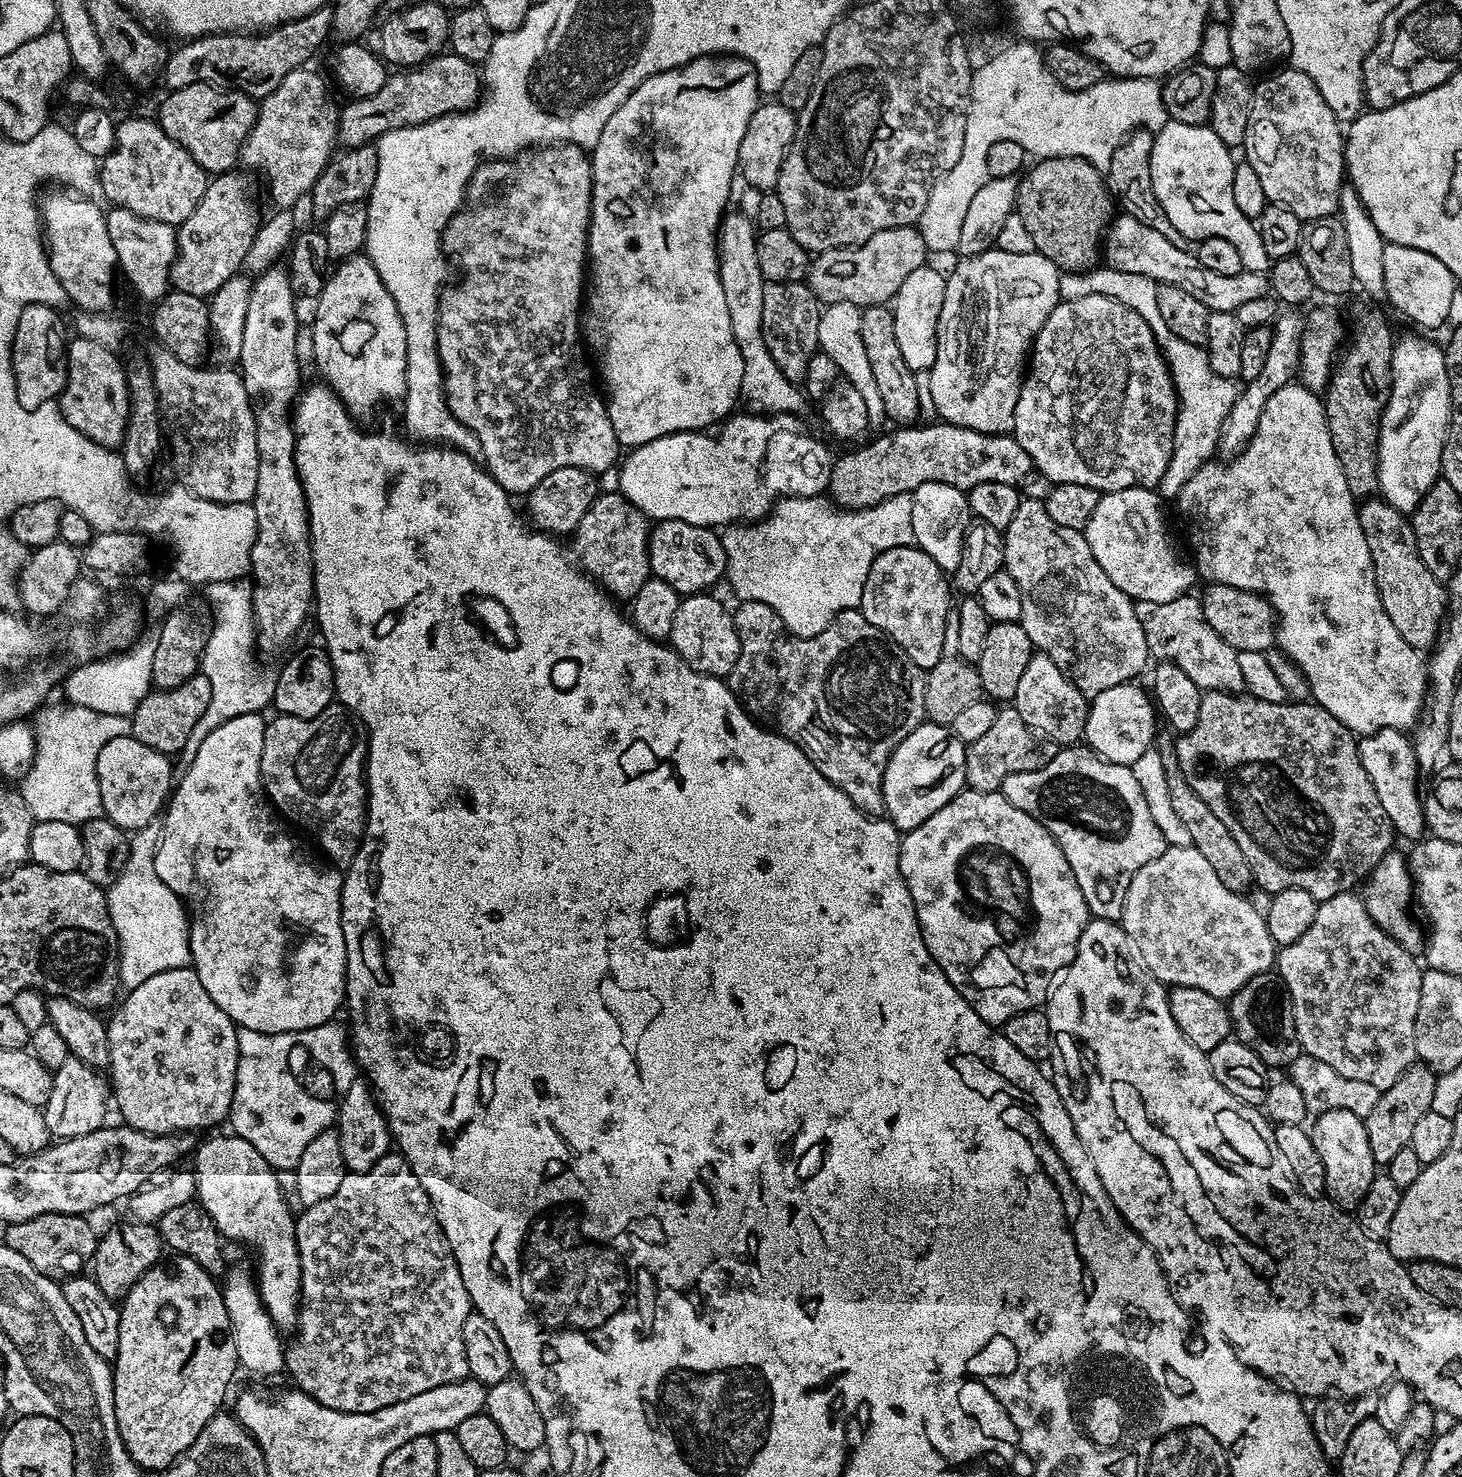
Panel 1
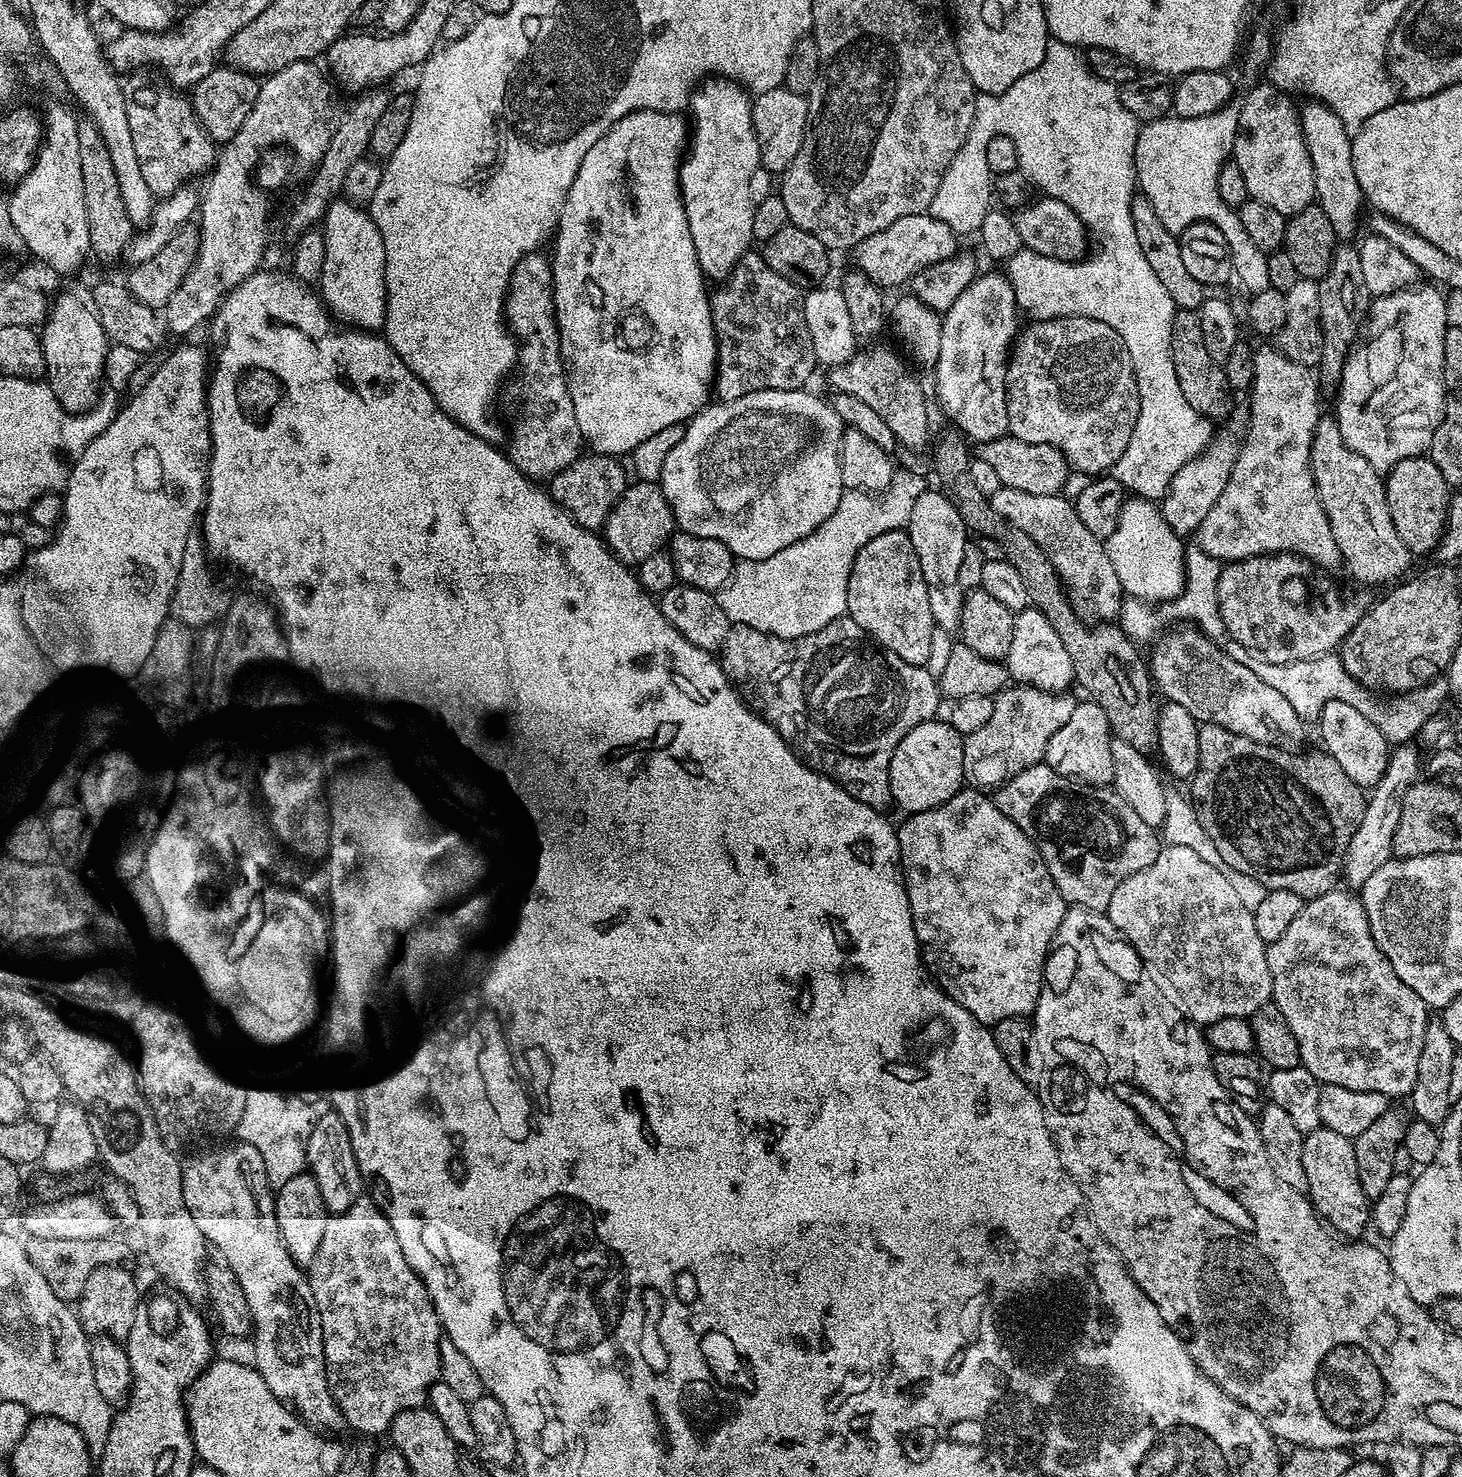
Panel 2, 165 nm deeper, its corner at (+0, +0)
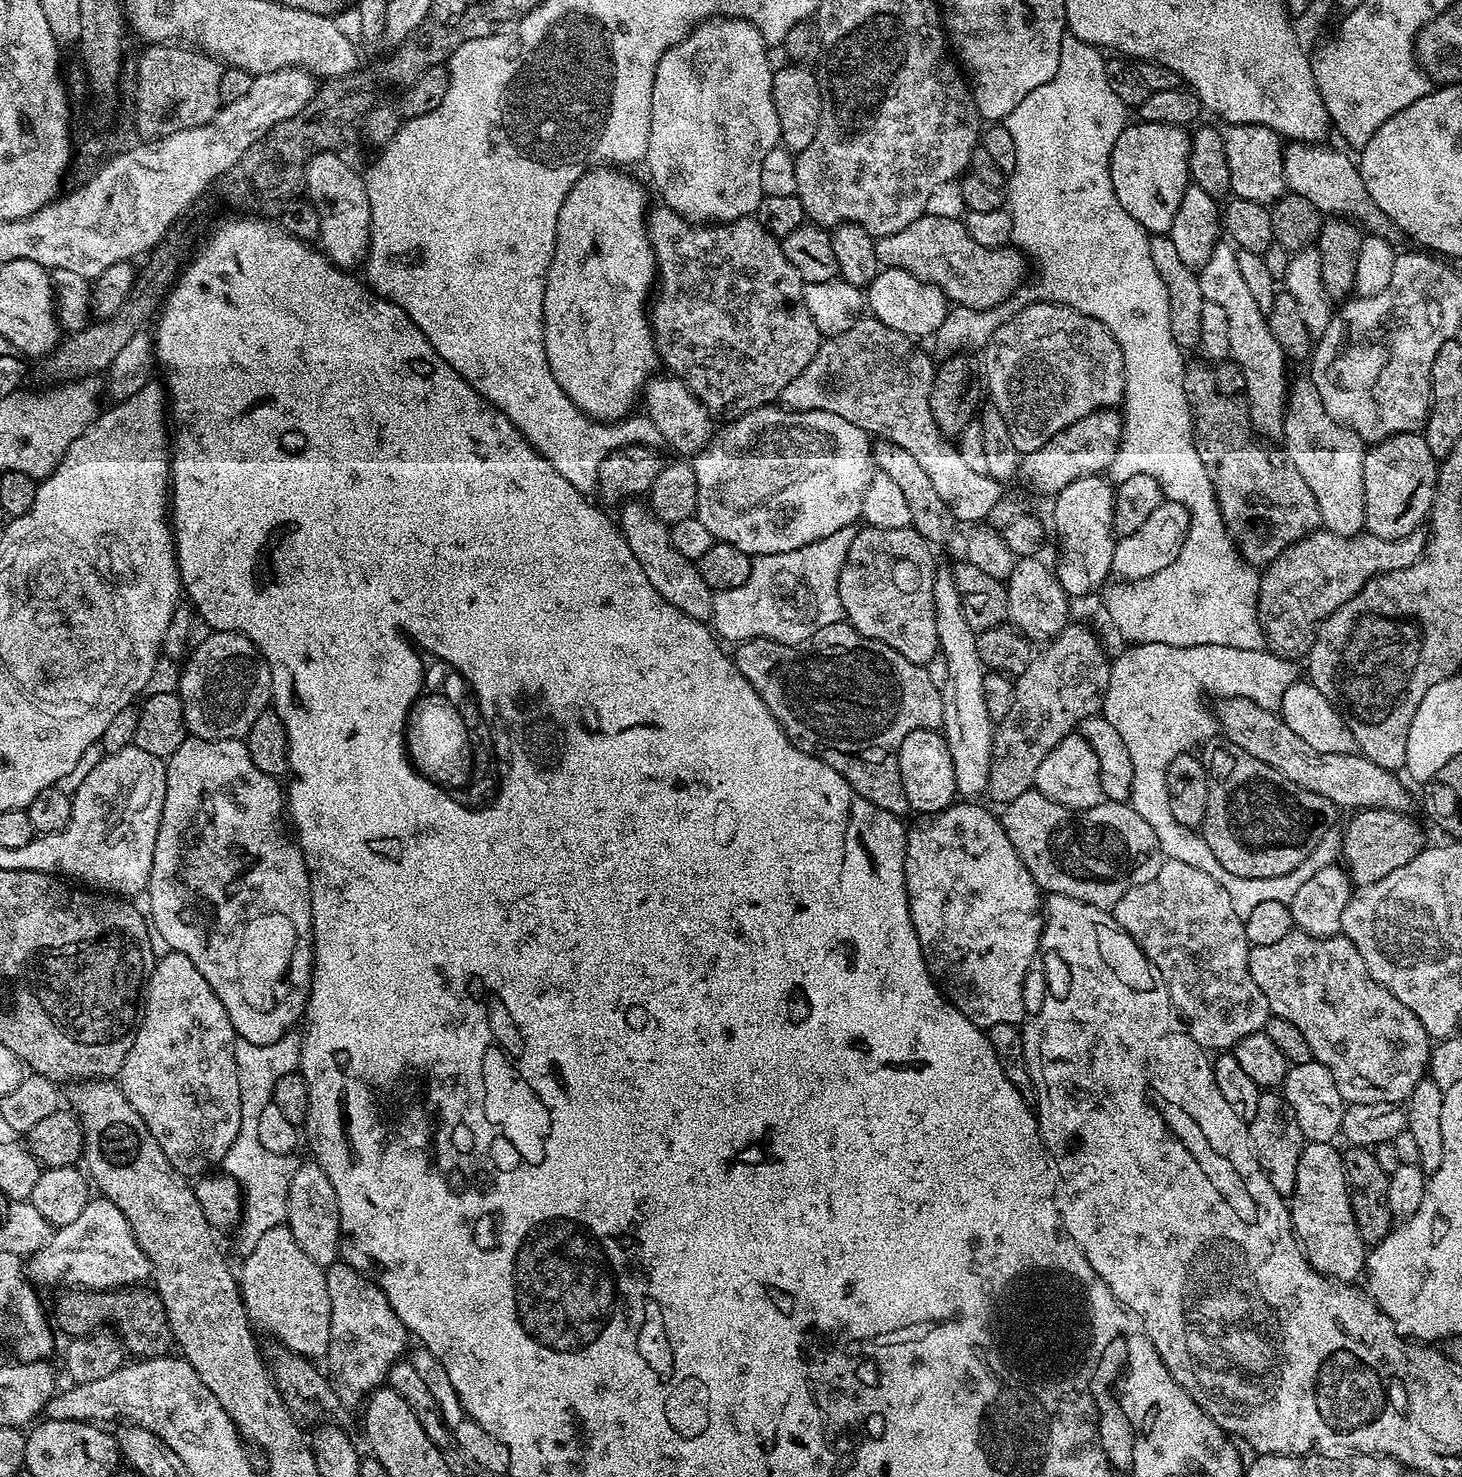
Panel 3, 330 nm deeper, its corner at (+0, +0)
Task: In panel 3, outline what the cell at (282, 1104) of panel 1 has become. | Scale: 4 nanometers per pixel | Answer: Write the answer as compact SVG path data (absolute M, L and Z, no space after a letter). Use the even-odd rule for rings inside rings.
M293 1030L278 1038L278 1042L255 1044L237 1039L234 1046L234 1062L238 1062L238 1098L242 1098L242 1110L238 1138L234 1138L234 1146L230 1146L226 1154L222 1172L240 1183L242 1219L238 1225L238 1233L240 1232L241 1253L244 1254L254 1250L258 1238L262 1238L266 1230L281 1227L288 1219L288 1191L298 1160L292 1154L280 1155L266 1150L258 1138L258 1122L261 1121L262 1110L272 1102L278 1078L299 1069L300 1037L301 1033Z

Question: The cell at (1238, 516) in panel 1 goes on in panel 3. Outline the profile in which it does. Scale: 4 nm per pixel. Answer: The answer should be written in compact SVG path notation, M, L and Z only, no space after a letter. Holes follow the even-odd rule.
M1228 242L1214 246L1210 258L1198 272L1202 294L1205 300L1222 306L1222 310L1226 310L1226 318L1230 318L1231 359L1236 360L1246 374L1246 403L1251 414L1252 427L1261 437L1279 441L1284 435L1284 410L1288 407L1290 391L1290 364L1282 346L1278 346L1274 334L1270 334L1265 309L1258 306L1254 294L1250 294L1250 289L1246 287L1236 253L1237 249Z

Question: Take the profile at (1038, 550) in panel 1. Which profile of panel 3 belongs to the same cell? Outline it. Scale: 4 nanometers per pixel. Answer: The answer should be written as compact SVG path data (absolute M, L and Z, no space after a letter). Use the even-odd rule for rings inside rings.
M861 318L854 322L850 330L840 333L837 336L827 337L821 343L818 354L810 362L810 366L806 366L806 370L802 370L802 374L798 374L798 378L794 378L794 382L790 382L790 386L786 386L786 390L782 390L779 399L782 401L783 407L789 410L805 412L806 410L822 410L830 414L838 414L838 418L846 418L846 422L854 422L854 426L858 426L863 432L867 432L869 437L880 437L890 442L894 442L898 446L902 446L902 450L910 450L910 454L914 454L914 458L923 468L926 474L930 474L930 482L938 490L938 495L942 498L942 502L946 502L946 506L951 510L957 521L976 520L972 522L980 522L988 517L990 510L994 510L994 506L1002 499L1001 481L995 480L989 476L987 472L979 472L978 470L970 470L970 466L966 466L966 461L962 458L959 447L946 439L938 430L938 426L934 422L934 418L930 414L930 386L932 385L932 373L934 371L934 360L927 356L922 349L916 348L917 341L913 337L902 334L898 330L890 330L890 326L886 326L880 320L875 318Z

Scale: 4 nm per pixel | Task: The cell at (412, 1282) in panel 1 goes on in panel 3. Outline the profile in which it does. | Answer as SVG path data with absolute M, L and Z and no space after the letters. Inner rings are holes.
M337 1262L327 1269L330 1290L330 1347L327 1375L345 1409L363 1405L376 1388L388 1379L388 1372L409 1347L408 1327L390 1306L387 1294L367 1275ZM408 1344L408 1345L407 1345Z

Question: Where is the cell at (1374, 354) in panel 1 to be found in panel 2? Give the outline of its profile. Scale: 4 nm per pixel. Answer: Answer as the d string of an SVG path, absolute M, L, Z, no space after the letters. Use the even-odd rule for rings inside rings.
M1344 242L1332 255L1330 270L1318 281L1318 306L1320 307L1320 329L1322 330L1322 358L1318 365L1318 380L1325 389L1332 390L1339 385L1340 375L1348 353L1353 351L1356 335L1361 335L1368 319L1370 297L1362 275L1362 262L1358 258L1359 247Z

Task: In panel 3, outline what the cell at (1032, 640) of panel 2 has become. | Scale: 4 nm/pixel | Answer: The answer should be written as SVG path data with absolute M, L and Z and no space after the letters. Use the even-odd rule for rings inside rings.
M1025 556L1017 559L1014 570L1006 582L1008 589L1008 620L1011 627L1033 642L1051 642L1062 629L1068 627L1070 597L1062 590L1055 571L1043 564L1043 559Z

